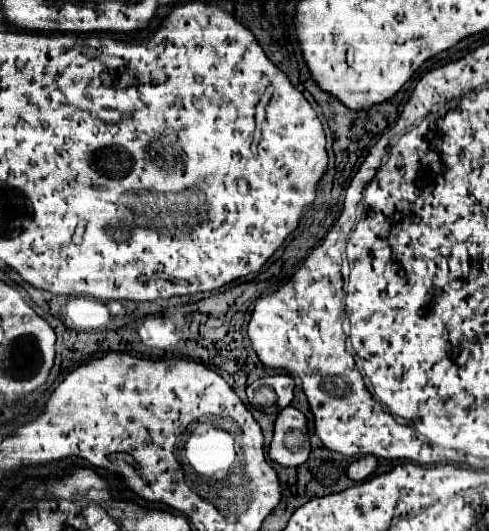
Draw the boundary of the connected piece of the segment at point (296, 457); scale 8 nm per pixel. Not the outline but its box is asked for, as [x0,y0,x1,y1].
[268,406,310,466]

